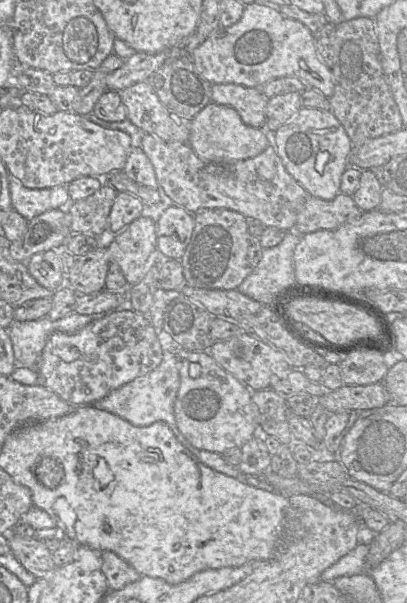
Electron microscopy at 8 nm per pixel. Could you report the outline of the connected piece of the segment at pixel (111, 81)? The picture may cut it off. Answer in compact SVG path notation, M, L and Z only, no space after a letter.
M170 50L150 54L134 52L124 60L117 70L106 74L107 90L121 91L141 81L147 81L149 76L170 59Z

